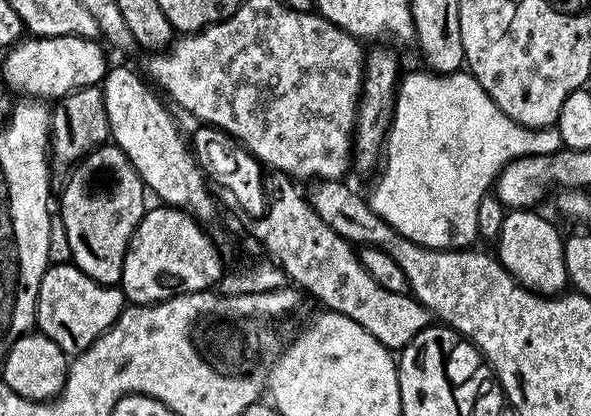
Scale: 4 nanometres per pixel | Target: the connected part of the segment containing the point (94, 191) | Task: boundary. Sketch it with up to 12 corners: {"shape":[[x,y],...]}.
{"shape":[[111,142],[68,174],[58,211],[71,263],[119,285],[146,211]]}

